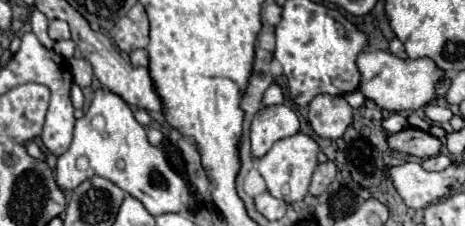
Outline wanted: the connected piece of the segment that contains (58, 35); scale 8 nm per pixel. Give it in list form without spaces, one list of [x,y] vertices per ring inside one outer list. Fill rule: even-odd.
[[[52,20],[48,34],[52,40],[68,40],[70,38],[70,28],[64,20]]]

